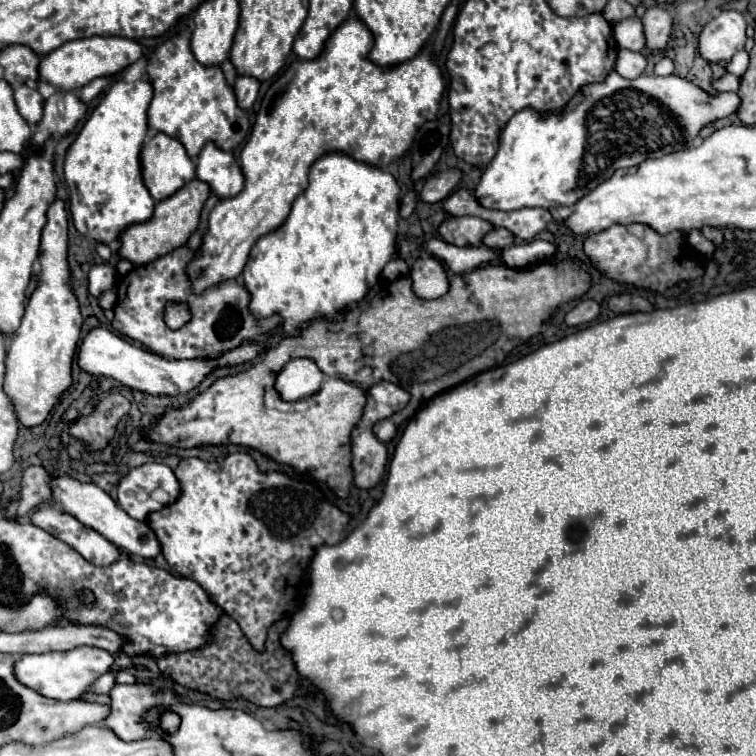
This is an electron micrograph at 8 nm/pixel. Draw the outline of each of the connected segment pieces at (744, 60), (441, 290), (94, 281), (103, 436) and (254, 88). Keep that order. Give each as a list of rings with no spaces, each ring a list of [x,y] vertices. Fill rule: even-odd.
[[[738,52],[734,58],[732,58],[732,62],[726,66],[728,68],[728,72],[730,74],[736,74],[738,78],[742,78],[742,74],[746,72],[746,66],[750,64],[750,56],[748,56],[748,52]]]
[[[432,256],[418,258],[410,268],[410,278],[414,294],[418,294],[422,300],[442,298],[450,286],[442,262]]]
[[[98,264],[92,266],[90,274],[88,274],[88,290],[92,296],[100,296],[106,290],[112,290],[118,278],[118,270],[112,264]]]
[[[108,394],[104,396],[92,414],[80,416],[76,422],[70,424],[70,436],[84,440],[88,450],[98,450],[108,444],[114,436],[116,424],[122,416],[130,410],[130,402],[122,394]]]
[[[238,76],[236,82],[234,82],[234,92],[236,92],[236,98],[238,98],[238,104],[242,108],[250,108],[256,100],[256,94],[258,94],[258,88],[260,88],[260,82],[252,76]]]

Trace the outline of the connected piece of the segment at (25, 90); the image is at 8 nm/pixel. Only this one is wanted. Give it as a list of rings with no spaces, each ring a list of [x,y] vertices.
[[[22,84],[14,90],[14,100],[16,100],[16,106],[22,114],[22,118],[34,126],[40,122],[42,118],[42,106],[44,106],[44,98],[40,96],[40,92],[34,88],[34,86],[28,86],[28,84]]]

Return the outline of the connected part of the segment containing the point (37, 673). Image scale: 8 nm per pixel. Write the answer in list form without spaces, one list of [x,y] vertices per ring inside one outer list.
[[[78,646],[66,652],[42,652],[42,654],[20,654],[14,662],[14,676],[34,692],[54,700],[78,700],[86,692],[86,686],[110,670],[114,658],[106,650],[92,646]]]

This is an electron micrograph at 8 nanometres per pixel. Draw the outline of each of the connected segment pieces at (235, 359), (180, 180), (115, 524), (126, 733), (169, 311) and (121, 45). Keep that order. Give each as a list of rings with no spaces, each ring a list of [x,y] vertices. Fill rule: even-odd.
[[[94,328],[86,334],[86,338],[80,344],[78,366],[80,370],[92,376],[114,378],[132,390],[140,390],[146,394],[170,394],[172,396],[172,394],[186,394],[192,388],[196,388],[208,376],[208,372],[212,372],[216,366],[242,364],[242,362],[252,360],[262,346],[266,346],[264,340],[254,340],[254,342],[244,342],[242,346],[226,352],[222,358],[216,358],[216,360],[168,360],[164,356],[158,356],[154,352],[148,352],[140,346],[130,344],[128,340],[120,338],[118,334],[106,328]]]
[[[158,132],[142,148],[142,176],[152,198],[164,200],[190,182],[196,170],[182,142]]]
[[[50,478],[50,488],[54,494],[54,500],[58,502],[58,506],[76,516],[82,524],[94,528],[96,532],[100,532],[104,538],[108,538],[116,548],[140,556],[140,558],[148,558],[154,560],[160,554],[160,546],[158,546],[158,538],[156,534],[150,530],[150,526],[146,522],[138,522],[134,518],[130,518],[102,488],[98,488],[92,482],[78,482],[74,478]]]
[[[116,684],[110,692],[110,714],[100,722],[108,730],[114,730],[124,742],[150,738],[152,732],[142,720],[148,708],[158,704],[162,692],[150,684]]]
[[[172,302],[172,304],[168,304],[166,306],[166,314],[164,314],[164,318],[166,318],[166,324],[170,326],[170,328],[180,328],[180,326],[184,326],[188,320],[190,320],[190,312],[188,312],[188,308],[184,306],[184,304],[176,304],[176,302]]]
[[[92,36],[82,40],[72,40],[62,44],[60,48],[52,50],[50,54],[40,58],[38,74],[42,82],[48,82],[56,86],[58,90],[78,90],[86,86],[90,80],[100,76],[112,76],[126,68],[128,64],[134,64],[142,56],[142,46],[128,38],[118,36]]]

